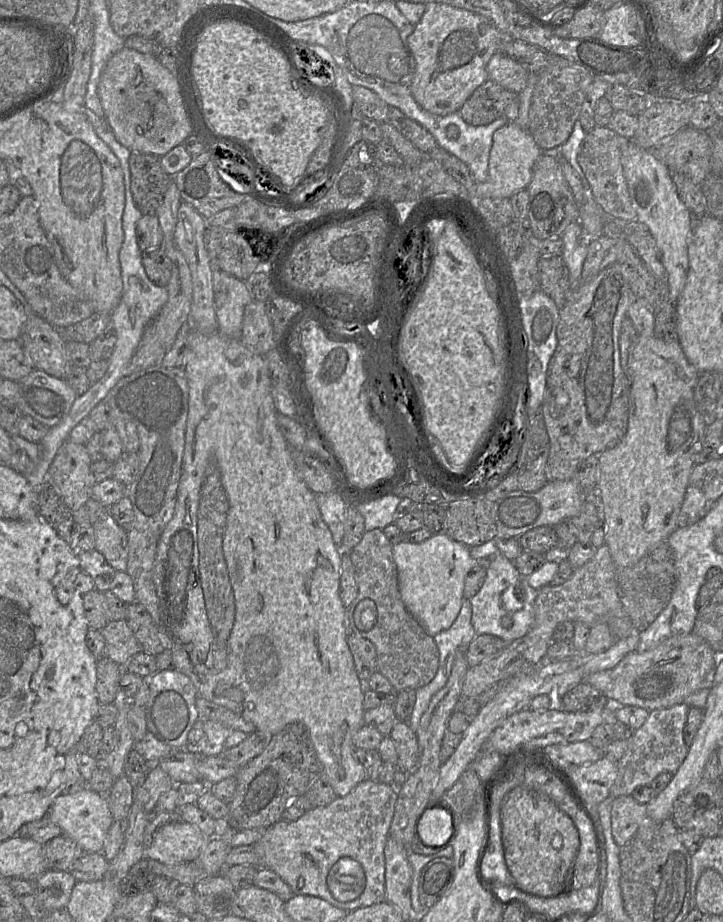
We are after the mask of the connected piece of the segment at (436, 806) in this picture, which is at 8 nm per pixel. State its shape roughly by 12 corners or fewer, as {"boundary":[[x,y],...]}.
{"boundary":[[432,802],[416,833],[427,846],[447,846],[454,836],[450,809]]}

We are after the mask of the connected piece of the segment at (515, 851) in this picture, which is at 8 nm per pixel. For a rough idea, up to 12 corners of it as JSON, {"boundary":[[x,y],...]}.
{"boundary":[[547,795],[503,801],[505,862],[520,890],[570,889],[579,833]]}

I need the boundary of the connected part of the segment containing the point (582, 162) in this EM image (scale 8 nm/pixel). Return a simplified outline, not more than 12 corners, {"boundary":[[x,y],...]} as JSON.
{"boundary":[[586,133],[578,162],[595,202],[621,221],[637,214],[624,177],[622,138]]}

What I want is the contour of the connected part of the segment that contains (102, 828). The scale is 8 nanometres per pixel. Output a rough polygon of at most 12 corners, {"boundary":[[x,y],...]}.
{"boundary":[[61,794],[47,816],[88,853],[113,823],[106,794]]}

